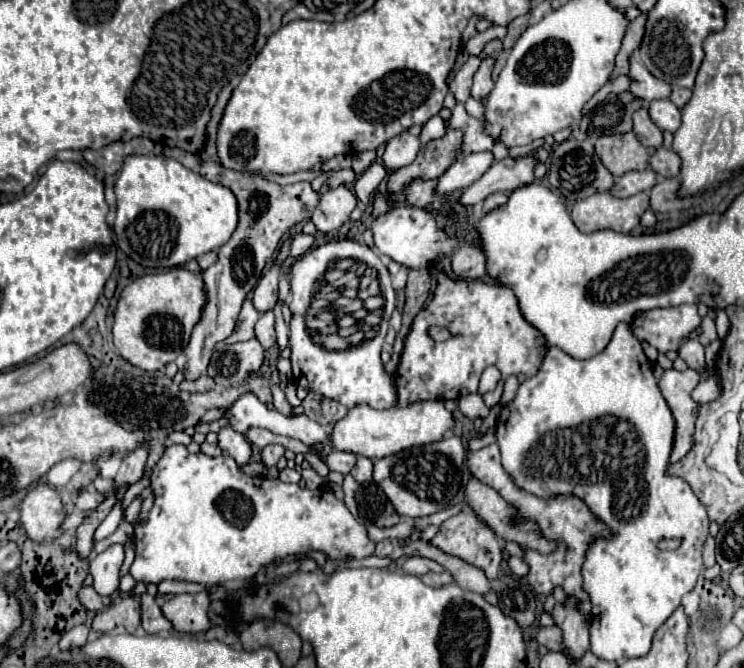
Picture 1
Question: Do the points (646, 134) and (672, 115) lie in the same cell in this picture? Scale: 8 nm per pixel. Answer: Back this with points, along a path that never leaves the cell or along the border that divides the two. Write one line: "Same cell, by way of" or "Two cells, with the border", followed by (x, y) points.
Two cells, with the border (647, 105), (648, 113), (651, 117), (651, 120), (653, 120), (653, 122), (662, 131), (664, 131)

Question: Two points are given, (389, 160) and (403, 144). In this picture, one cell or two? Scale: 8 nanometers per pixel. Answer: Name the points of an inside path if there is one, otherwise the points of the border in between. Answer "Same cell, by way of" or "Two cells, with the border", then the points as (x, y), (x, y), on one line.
Same cell, by way of (391, 148)

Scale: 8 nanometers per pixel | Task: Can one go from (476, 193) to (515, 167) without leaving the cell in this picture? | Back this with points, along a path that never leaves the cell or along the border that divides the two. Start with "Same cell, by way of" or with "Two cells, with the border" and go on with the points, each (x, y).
Same cell, by way of (496, 173)

